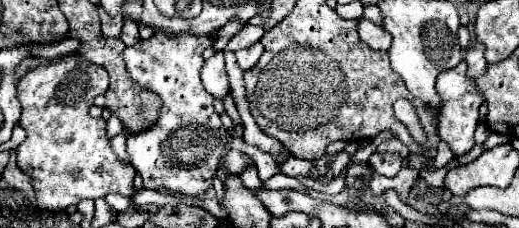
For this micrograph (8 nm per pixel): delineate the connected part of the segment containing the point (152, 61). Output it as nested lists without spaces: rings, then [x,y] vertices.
[[[156,33],[148,41],[138,41],[124,49],[124,61],[130,77],[158,93],[164,101],[160,119],[154,127],[128,135],[128,155],[136,173],[142,177],[146,189],[168,187],[174,193],[202,197],[212,187],[212,173],[226,155],[228,133],[214,111],[214,97],[206,93],[200,81],[200,69],[204,65],[202,51],[212,47],[216,33]]]

